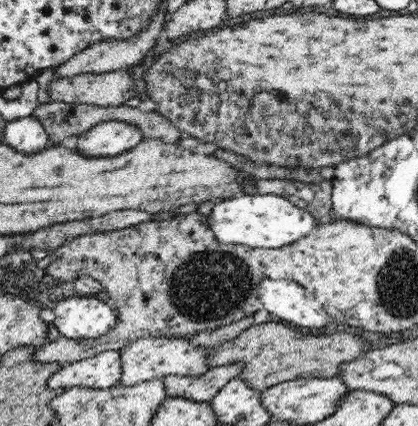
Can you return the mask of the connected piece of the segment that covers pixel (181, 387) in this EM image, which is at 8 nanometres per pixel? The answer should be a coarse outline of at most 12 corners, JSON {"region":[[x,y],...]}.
{"region":[[242,363],[209,367],[197,377],[162,378],[166,398],[208,403],[238,377]]}

